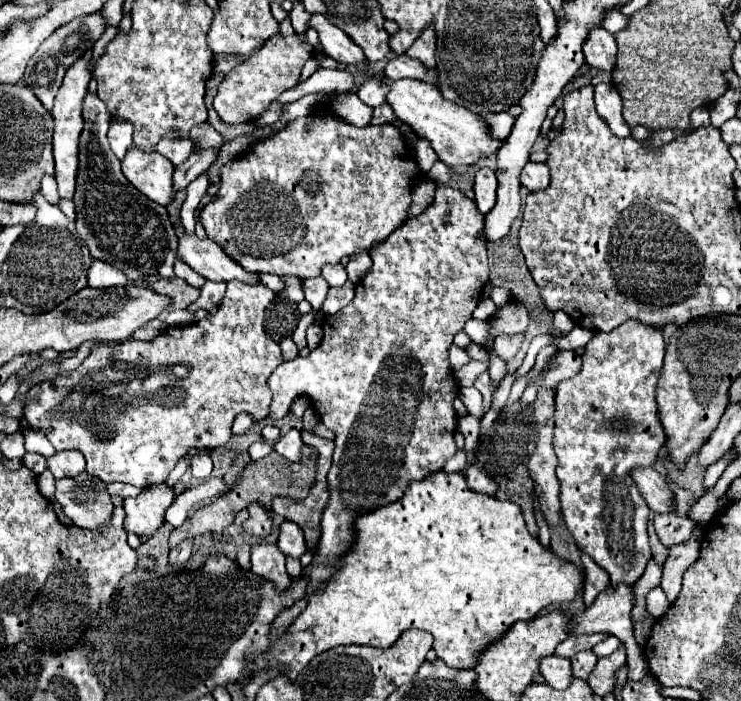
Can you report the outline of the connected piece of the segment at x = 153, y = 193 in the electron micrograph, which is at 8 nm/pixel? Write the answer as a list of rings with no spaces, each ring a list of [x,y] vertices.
[[[131,147],[121,161],[123,175],[133,183],[143,195],[159,205],[169,205],[175,197],[173,189],[173,163],[159,153],[145,153]]]

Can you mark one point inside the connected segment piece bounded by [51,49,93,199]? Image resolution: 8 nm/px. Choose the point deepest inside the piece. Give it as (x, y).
(67, 110)

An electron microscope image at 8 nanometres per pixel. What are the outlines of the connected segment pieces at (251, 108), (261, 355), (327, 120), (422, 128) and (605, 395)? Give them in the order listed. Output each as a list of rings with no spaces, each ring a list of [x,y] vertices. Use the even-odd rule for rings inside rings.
[[[273,35],[267,39],[261,51],[253,53],[245,63],[235,67],[219,85],[219,91],[215,95],[213,107],[217,115],[225,123],[247,123],[257,119],[263,111],[271,107],[273,101],[279,99],[279,95],[291,87],[295,87],[301,79],[301,69],[305,61],[313,55],[313,47],[303,39],[303,35]]]
[[[229,281],[225,299],[219,305],[217,313],[211,315],[211,317],[205,317],[205,319],[201,319],[197,323],[191,323],[187,327],[167,327],[161,335],[157,335],[151,341],[125,341],[125,343],[119,343],[115,347],[95,345],[91,349],[91,353],[85,357],[85,361],[75,371],[59,375],[53,381],[41,381],[29,391],[29,397],[35,397],[37,403],[29,403],[25,407],[27,423],[35,429],[41,429],[57,451],[63,451],[63,449],[81,451],[87,459],[87,473],[97,475],[105,483],[121,481],[121,483],[129,483],[129,485],[135,485],[135,487],[147,487],[147,485],[163,483],[167,479],[167,475],[177,467],[179,459],[185,457],[189,451],[193,451],[193,449],[211,451],[211,449],[217,449],[217,447],[225,445],[231,439],[231,425],[233,425],[233,419],[235,419],[237,413],[247,411],[255,417],[255,421],[263,421],[269,415],[271,391],[267,387],[267,379],[279,367],[279,363],[283,363],[283,351],[281,351],[279,343],[275,343],[263,329],[263,315],[265,315],[267,305],[273,301],[273,297],[275,297],[275,293],[269,287]]]
[[[323,105],[315,113],[311,113],[307,117],[299,117],[299,119],[287,123],[287,127],[283,131],[277,131],[275,135],[253,143],[241,157],[237,157],[233,161],[227,161],[221,167],[221,183],[219,183],[215,201],[207,203],[203,207],[203,211],[201,211],[201,223],[207,225],[209,239],[213,239],[245,271],[251,271],[251,273],[275,273],[275,275],[297,275],[301,279],[319,277],[321,269],[325,265],[329,265],[329,263],[335,265],[347,255],[369,251],[375,243],[385,241],[397,227],[401,227],[401,223],[405,223],[409,219],[411,191],[421,181],[425,181],[425,173],[419,169],[419,165],[415,161],[415,155],[409,153],[407,141],[403,139],[399,127],[395,127],[395,125],[353,127],[351,123],[345,123],[341,117],[331,113],[331,109],[327,105]]]
[[[383,77],[383,83],[389,87],[387,101],[391,103],[397,119],[407,123],[419,137],[431,141],[431,147],[435,149],[437,157],[449,165],[449,167],[459,167],[459,165],[469,165],[477,163],[481,157],[487,157],[495,153],[503,143],[497,139],[489,139],[489,129],[481,121],[479,115],[467,111],[461,105],[455,105],[437,91],[437,87],[417,81],[417,79],[399,79],[391,81],[389,77]]]
[[[629,319],[629,323],[623,323],[611,333],[597,331],[585,347],[581,371],[557,387],[553,445],[559,459],[557,479],[561,483],[561,513],[579,549],[611,575],[613,587],[617,587],[617,583],[629,583],[629,587],[633,587],[651,559],[647,537],[649,507],[629,477],[629,471],[635,467],[649,467],[665,443],[655,401],[663,355],[663,331]]]

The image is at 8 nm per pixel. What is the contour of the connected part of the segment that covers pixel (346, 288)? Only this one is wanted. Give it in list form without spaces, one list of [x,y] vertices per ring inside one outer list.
[[[349,281],[341,287],[331,287],[321,311],[317,313],[317,317],[321,318],[324,315],[333,315],[333,313],[341,311],[345,305],[349,305],[353,301],[353,291],[355,291],[355,285]]]

